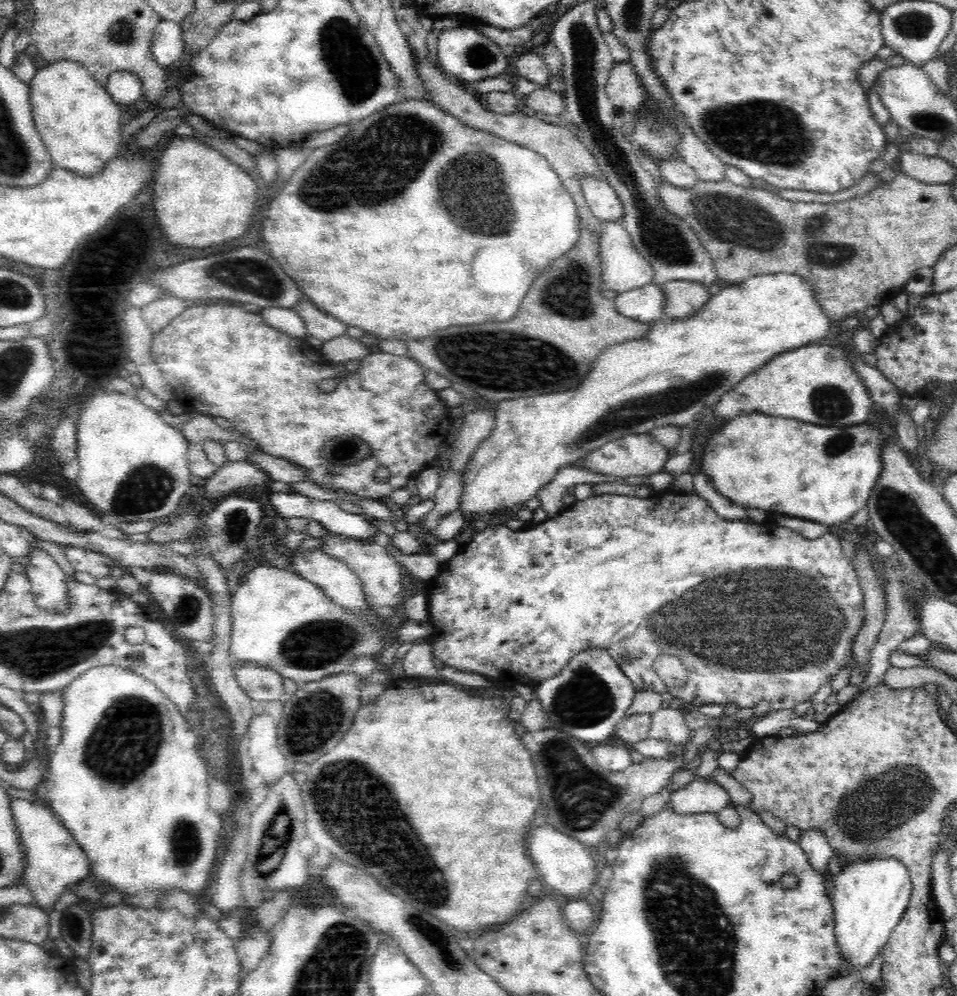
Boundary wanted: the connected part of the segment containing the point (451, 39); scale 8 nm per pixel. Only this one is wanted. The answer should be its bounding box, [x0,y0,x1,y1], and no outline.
[437,27,509,83]

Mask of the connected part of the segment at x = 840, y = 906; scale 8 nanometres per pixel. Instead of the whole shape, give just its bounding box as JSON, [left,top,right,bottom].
[830,858,912,977]

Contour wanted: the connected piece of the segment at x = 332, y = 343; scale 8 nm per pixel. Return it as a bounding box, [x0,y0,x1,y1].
[320,334,370,364]

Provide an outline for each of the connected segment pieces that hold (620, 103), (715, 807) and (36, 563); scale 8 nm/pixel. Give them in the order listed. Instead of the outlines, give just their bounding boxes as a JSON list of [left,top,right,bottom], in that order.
[[606,62,647,113],[665,777,732,816],[26,547,71,614]]

